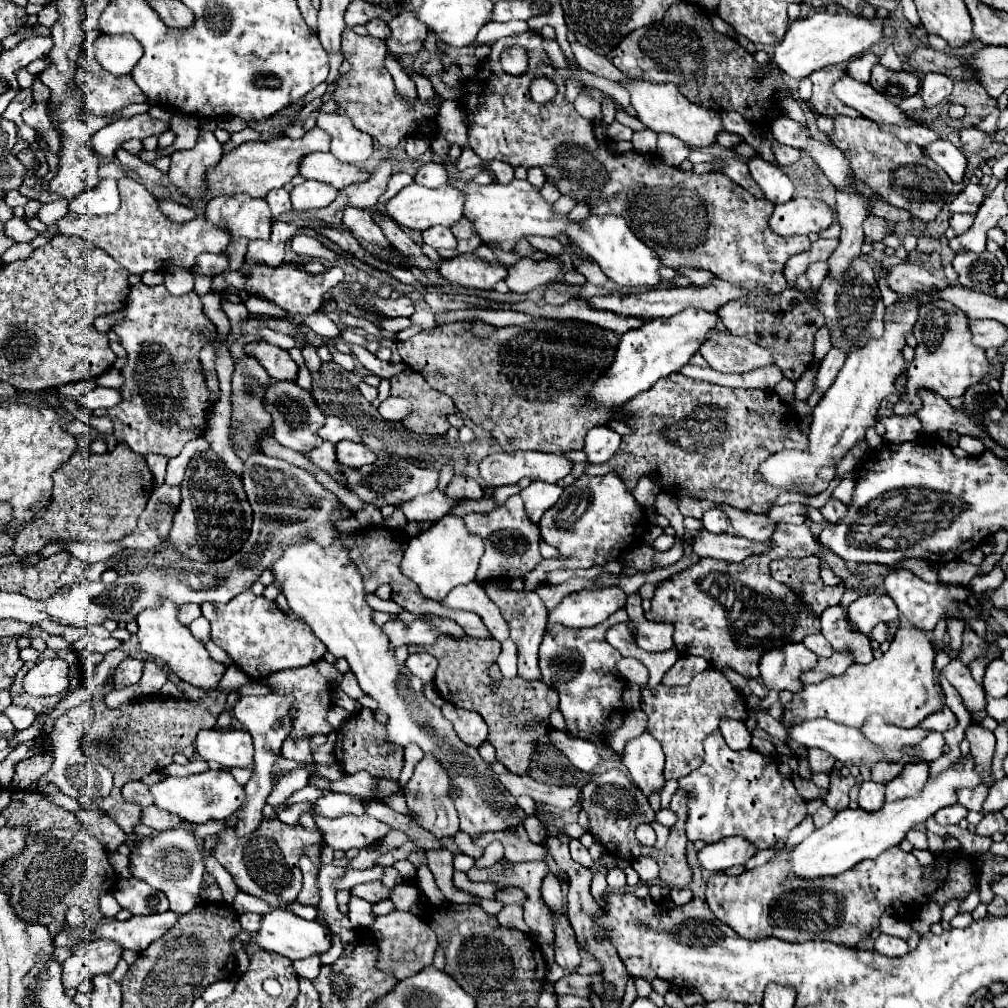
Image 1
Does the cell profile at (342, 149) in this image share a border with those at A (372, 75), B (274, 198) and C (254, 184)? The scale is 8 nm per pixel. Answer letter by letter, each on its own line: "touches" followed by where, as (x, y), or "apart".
A: touches (355, 126)
B: apart
C: touches (328, 133)

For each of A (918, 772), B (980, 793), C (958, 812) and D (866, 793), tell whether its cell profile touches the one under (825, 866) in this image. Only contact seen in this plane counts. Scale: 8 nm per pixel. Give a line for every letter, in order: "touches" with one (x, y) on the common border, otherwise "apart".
A: touches (910, 796)
B: touches (965, 788)
C: touches (944, 808)
D: touches (872, 811)

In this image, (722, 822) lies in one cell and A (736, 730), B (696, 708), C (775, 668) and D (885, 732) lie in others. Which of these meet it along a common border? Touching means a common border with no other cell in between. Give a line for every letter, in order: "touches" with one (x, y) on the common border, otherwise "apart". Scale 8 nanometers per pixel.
A: touches (727, 743)
B: touches (702, 755)
C: apart
D: apart

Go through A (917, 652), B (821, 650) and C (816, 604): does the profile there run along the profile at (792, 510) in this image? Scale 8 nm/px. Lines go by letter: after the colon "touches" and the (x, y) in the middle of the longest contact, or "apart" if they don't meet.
A: apart
B: apart
C: apart

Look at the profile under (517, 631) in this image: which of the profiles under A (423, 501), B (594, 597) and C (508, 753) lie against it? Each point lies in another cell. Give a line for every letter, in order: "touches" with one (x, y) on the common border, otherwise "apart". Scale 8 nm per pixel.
A: apart
B: touches (547, 620)
C: touches (528, 680)

